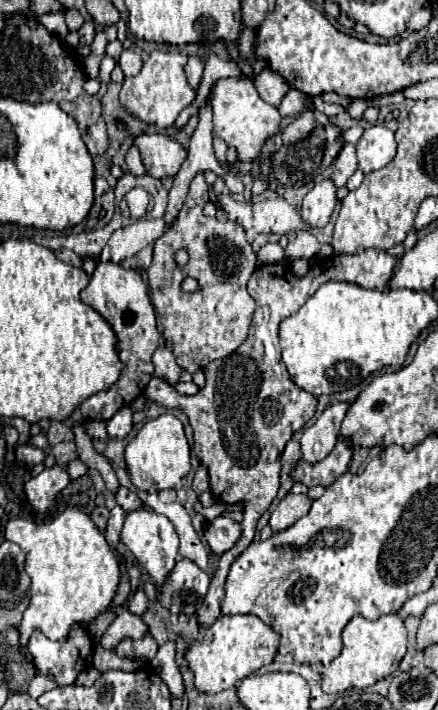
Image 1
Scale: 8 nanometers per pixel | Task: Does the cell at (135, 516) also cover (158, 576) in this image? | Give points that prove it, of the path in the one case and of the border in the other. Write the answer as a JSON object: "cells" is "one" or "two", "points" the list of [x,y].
{"cells":"one","points":[[150,537],[154,543]]}

